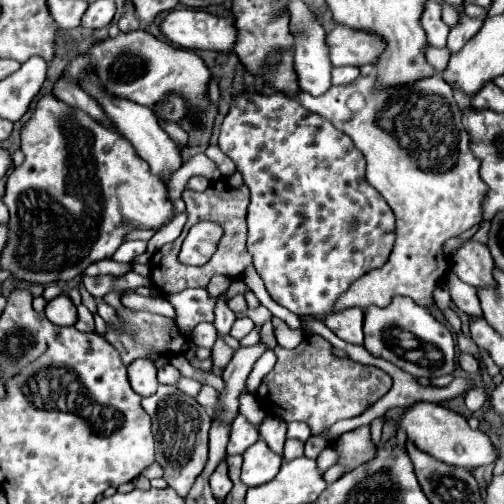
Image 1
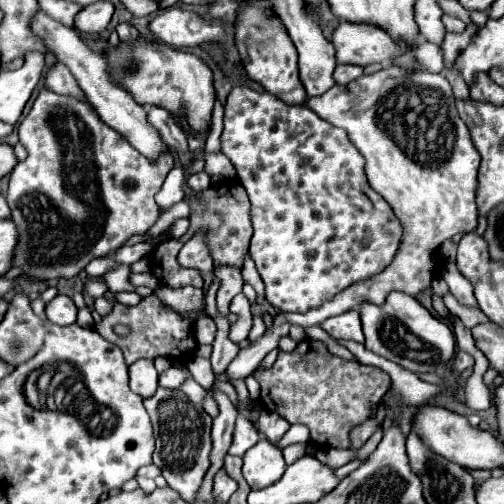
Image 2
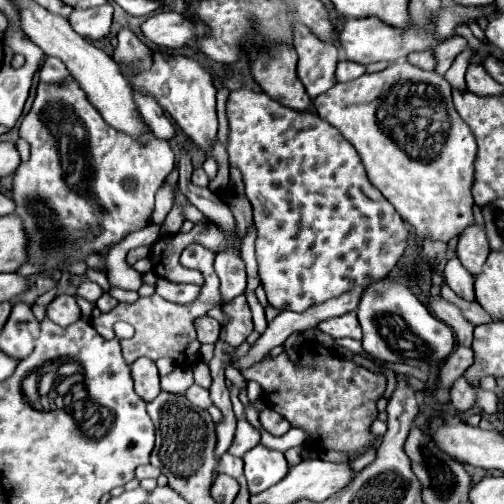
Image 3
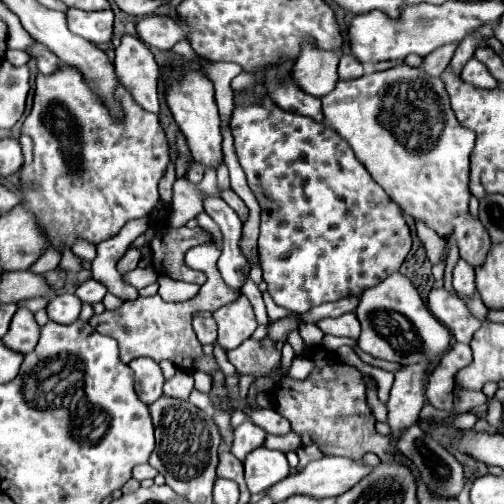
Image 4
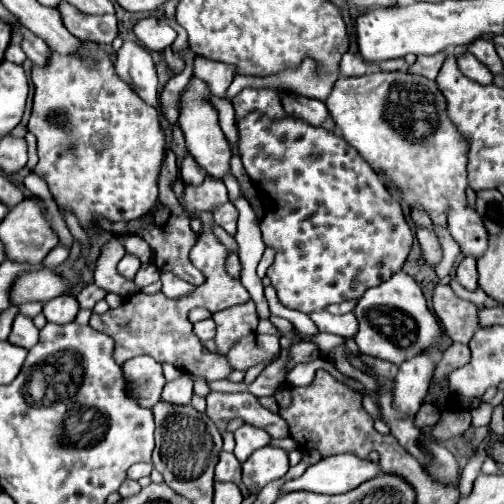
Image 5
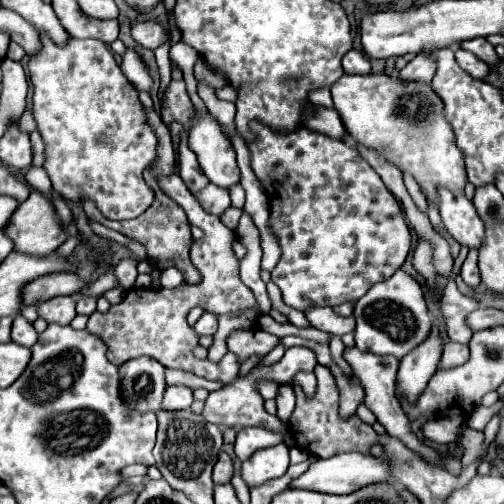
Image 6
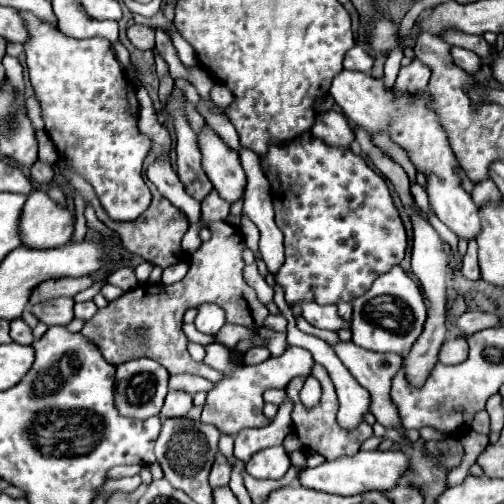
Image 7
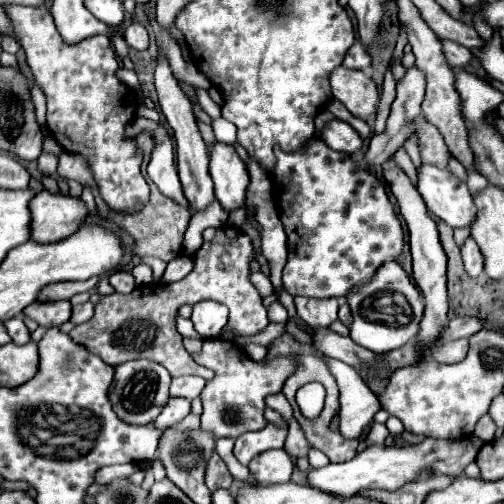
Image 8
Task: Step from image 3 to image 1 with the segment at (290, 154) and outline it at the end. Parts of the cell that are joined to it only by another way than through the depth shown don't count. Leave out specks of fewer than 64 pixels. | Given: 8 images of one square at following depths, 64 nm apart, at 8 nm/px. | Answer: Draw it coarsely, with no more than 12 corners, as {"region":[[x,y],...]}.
{"region":[[244,92],[218,146],[268,294],[328,316],[394,214],[350,136]]}

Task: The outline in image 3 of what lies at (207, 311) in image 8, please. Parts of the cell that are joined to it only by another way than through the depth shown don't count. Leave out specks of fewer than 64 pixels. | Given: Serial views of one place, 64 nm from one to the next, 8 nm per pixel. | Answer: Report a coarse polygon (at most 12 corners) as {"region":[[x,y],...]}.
{"region":[[210,316],[196,318],[200,344],[220,338],[220,324]]}

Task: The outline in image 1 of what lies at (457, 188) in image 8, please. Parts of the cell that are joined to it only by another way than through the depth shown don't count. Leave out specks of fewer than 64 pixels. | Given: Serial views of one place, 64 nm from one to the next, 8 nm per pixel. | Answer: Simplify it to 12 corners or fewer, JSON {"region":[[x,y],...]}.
{"region":[[468,240],[454,254],[456,276],[476,288],[496,288],[488,246]]}

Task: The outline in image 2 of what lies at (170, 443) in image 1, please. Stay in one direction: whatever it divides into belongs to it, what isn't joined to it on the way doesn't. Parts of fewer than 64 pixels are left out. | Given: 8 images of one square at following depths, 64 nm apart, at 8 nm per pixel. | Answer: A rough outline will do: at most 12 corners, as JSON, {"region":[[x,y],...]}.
{"region":[[182,390],[144,400],[154,464],[182,498],[210,466],[212,418]]}

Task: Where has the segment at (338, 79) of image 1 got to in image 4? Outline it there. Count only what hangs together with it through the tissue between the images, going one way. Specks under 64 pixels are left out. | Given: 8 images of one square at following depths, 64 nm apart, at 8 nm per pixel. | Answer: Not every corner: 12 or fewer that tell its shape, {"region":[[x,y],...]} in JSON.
{"region":[[342,56],[338,64],[340,80],[360,78],[362,64],[352,56]]}

